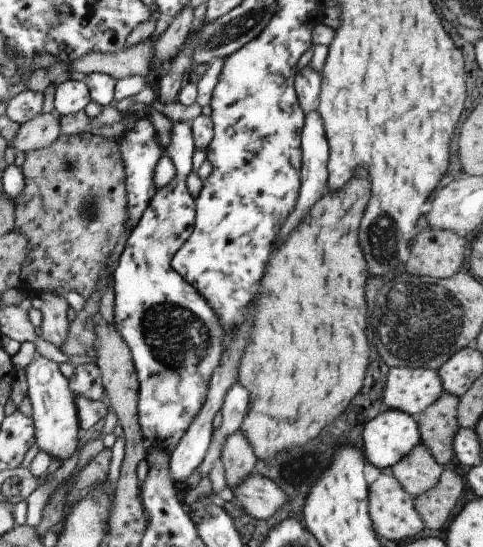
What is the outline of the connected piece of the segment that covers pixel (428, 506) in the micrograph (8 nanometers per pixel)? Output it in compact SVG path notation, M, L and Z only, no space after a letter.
M445 469L440 482L432 490L415 499L417 511L424 519L426 527L443 529L455 505L459 503L463 491L465 491L463 477L453 469Z

